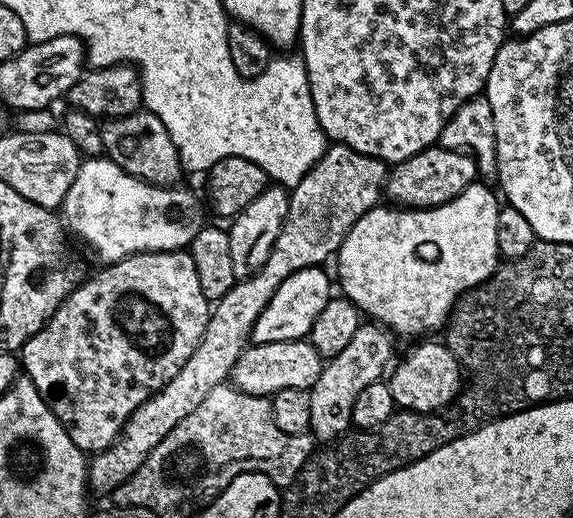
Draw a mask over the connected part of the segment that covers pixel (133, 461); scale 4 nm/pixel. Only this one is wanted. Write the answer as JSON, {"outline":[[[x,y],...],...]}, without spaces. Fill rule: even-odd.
{"outline":[[[332,143],[325,150],[324,156],[312,167],[312,171],[306,173],[306,177],[302,177],[302,181],[298,181],[296,187],[291,188],[284,224],[270,249],[270,257],[266,257],[264,268],[256,271],[249,279],[239,280],[224,296],[215,300],[200,344],[194,349],[194,353],[190,353],[190,357],[186,357],[186,365],[182,365],[182,369],[178,369],[178,373],[174,373],[174,377],[166,381],[161,391],[155,391],[141,407],[134,409],[134,413],[126,421],[123,434],[116,442],[110,444],[105,451],[95,452],[91,456],[88,465],[88,485],[93,492],[96,490],[111,493],[118,485],[126,482],[142,465],[142,461],[146,461],[146,457],[156,448],[158,441],[162,441],[162,437],[166,437],[166,433],[170,433],[170,429],[174,429],[174,425],[178,425],[182,417],[194,413],[194,409],[198,409],[198,405],[206,401],[210,389],[221,386],[231,376],[234,365],[249,342],[254,321],[258,321],[262,309],[266,309],[278,285],[282,285],[282,281],[294,272],[327,264],[327,259],[329,262],[335,256],[346,233],[350,233],[354,224],[381,202],[384,180],[388,178],[388,173],[389,168],[381,159],[358,153],[344,143]]]}

